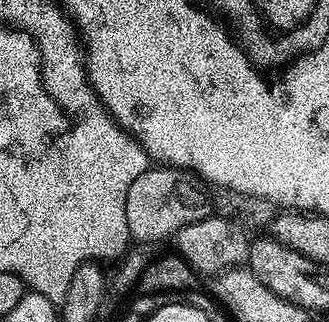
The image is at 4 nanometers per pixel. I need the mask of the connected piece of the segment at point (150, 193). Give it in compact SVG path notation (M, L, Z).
M162 164L152 165L141 176L129 184L129 192L125 196L125 220L131 229L131 237L139 242L163 242L174 239L181 228L193 224L197 220L205 220L212 217L215 202L211 199L212 191L208 183L204 182L198 174L193 174L189 170L181 170L177 166L164 166Z

